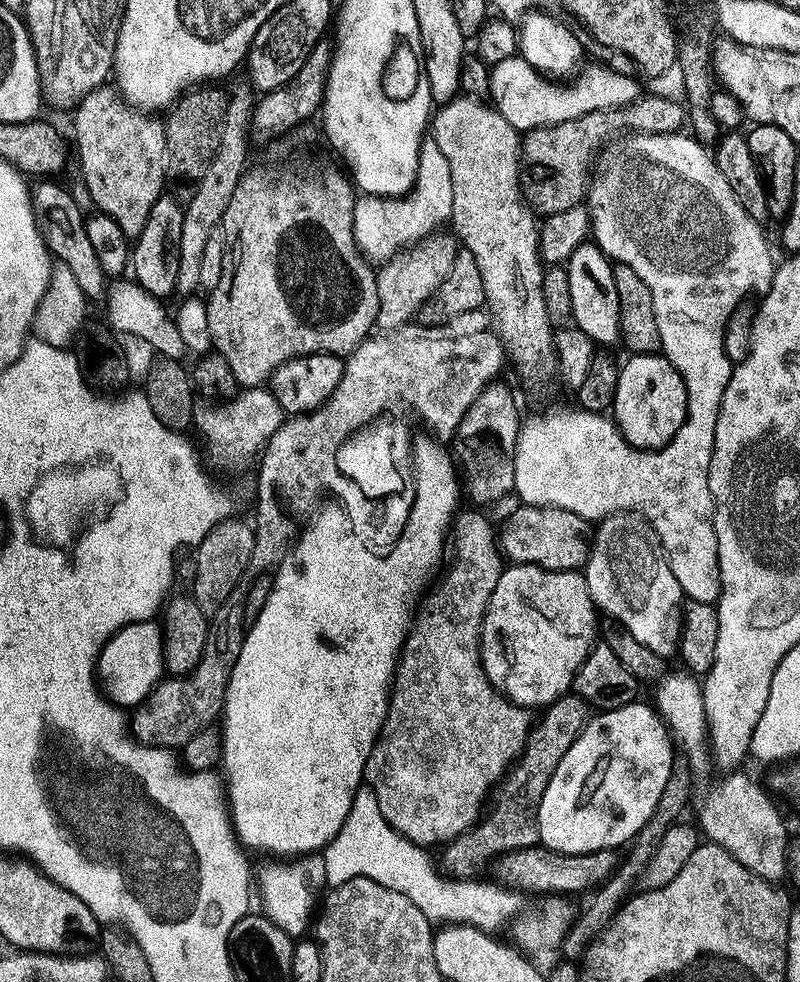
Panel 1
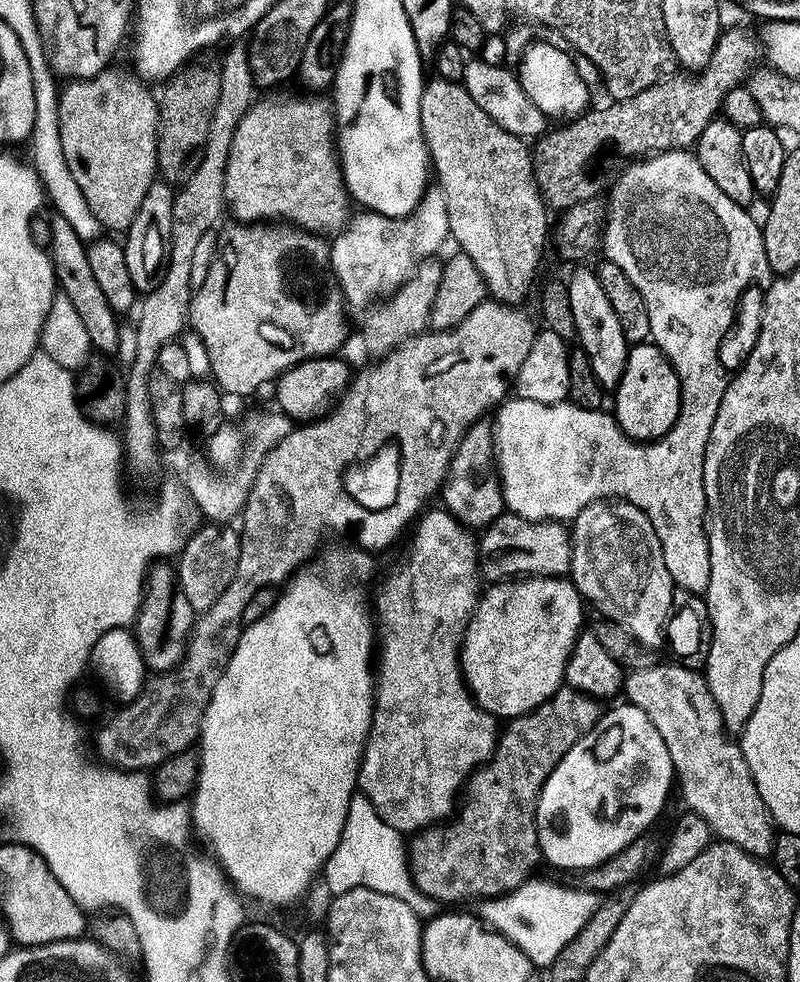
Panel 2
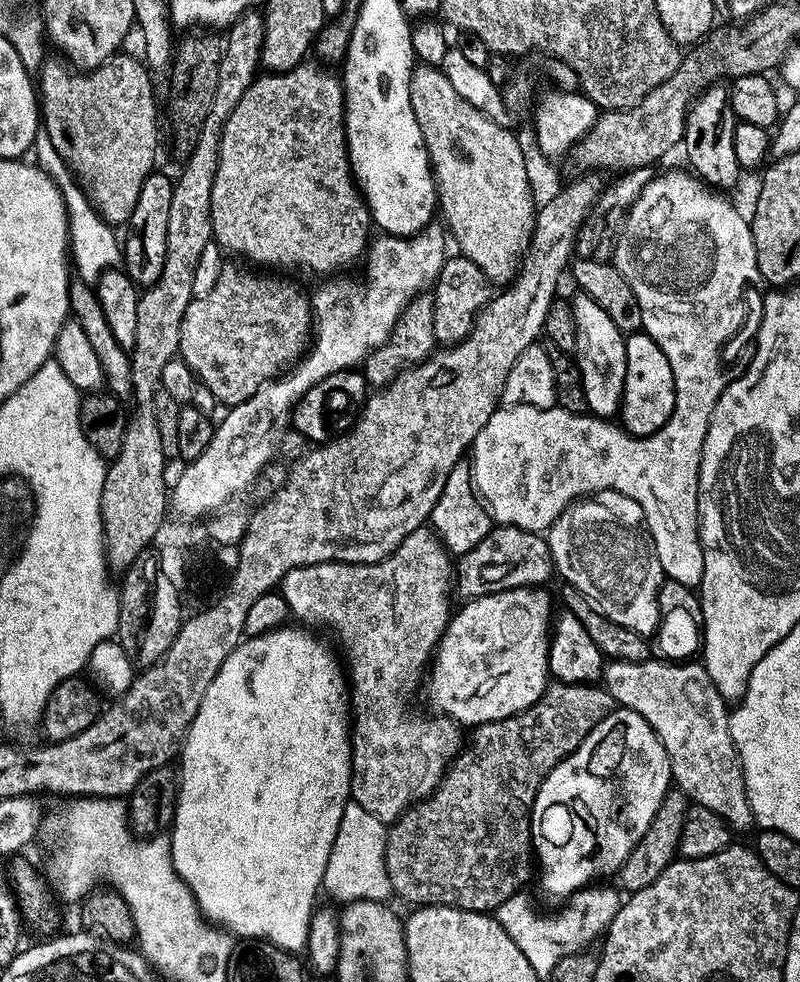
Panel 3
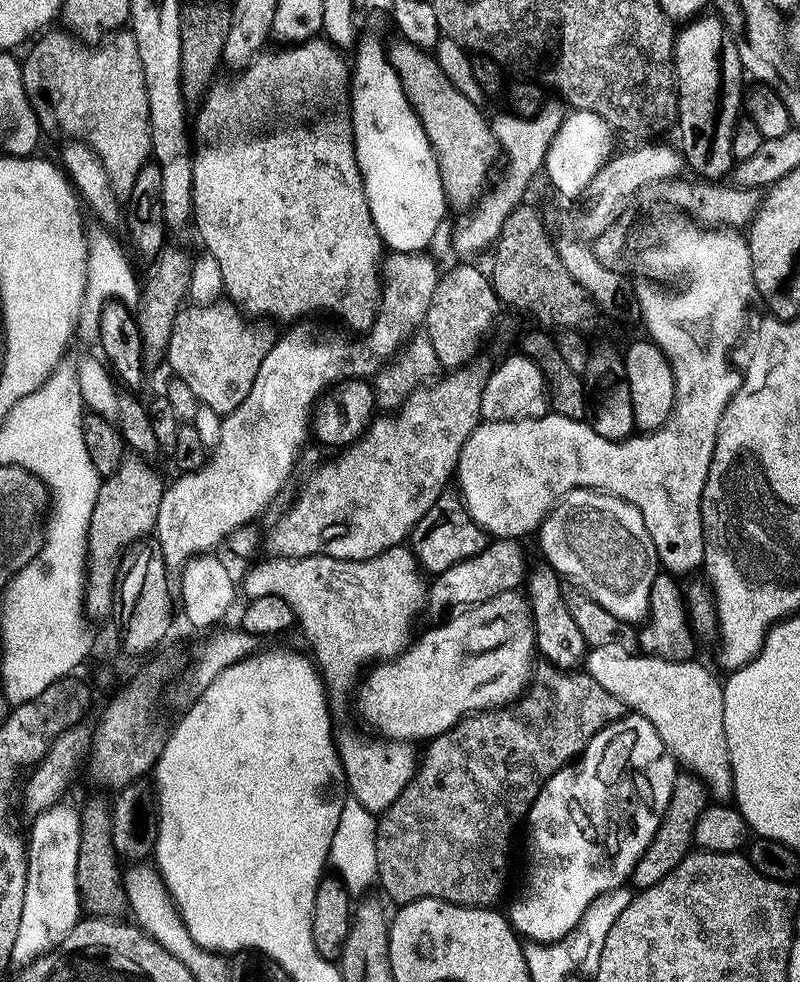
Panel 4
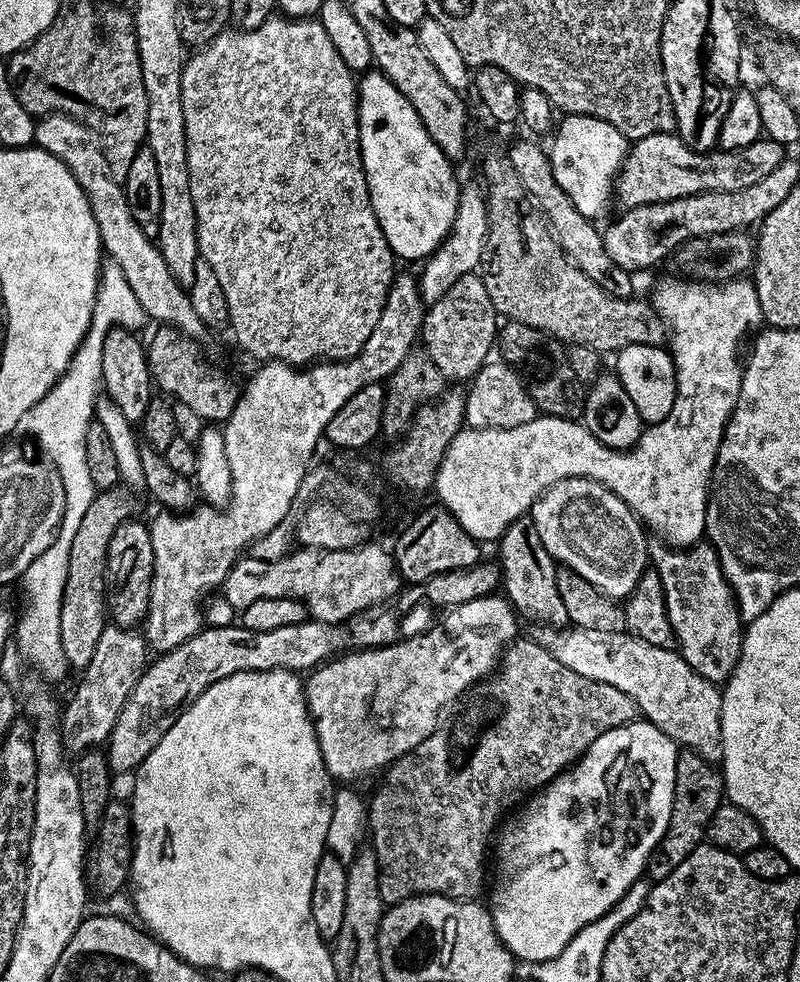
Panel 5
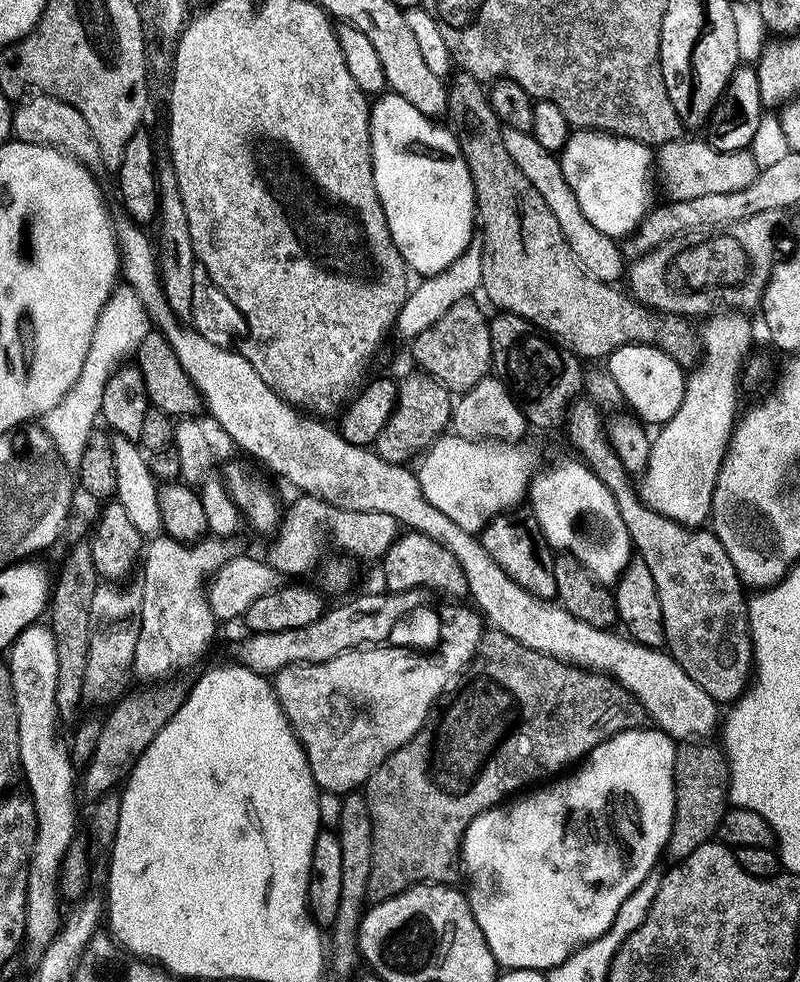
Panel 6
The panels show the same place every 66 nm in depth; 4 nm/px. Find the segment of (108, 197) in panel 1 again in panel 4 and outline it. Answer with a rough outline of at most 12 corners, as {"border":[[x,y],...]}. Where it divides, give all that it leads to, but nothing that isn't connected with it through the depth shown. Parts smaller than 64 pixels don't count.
{"border":[[128,30],[45,31],[20,65],[41,129],[88,144],[117,197],[152,155]]}

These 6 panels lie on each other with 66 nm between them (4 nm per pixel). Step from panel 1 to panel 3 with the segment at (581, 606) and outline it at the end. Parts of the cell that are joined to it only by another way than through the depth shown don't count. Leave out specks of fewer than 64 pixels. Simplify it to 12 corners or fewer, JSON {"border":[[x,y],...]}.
{"border":[[543,587],[469,599],[437,644],[432,704],[479,726],[550,683]]}

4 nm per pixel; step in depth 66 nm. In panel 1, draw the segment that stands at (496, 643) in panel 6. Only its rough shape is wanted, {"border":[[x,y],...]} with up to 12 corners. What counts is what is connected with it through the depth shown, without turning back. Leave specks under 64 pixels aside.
{"border":[[590,705],[541,712],[486,811],[443,845],[442,868],[476,878],[540,844],[538,810]]}

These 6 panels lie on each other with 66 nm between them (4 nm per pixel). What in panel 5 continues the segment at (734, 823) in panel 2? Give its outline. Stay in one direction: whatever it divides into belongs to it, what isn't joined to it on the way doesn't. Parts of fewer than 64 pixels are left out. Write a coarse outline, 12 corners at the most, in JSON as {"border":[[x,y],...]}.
{"border":[[568,630],[550,650],[630,694],[677,745],[723,761],[722,692],[621,630]]}

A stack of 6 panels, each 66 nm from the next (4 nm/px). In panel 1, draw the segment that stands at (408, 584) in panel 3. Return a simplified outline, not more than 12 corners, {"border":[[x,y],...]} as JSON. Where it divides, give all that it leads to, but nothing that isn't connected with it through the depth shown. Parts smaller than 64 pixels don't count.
{"border":[[455,517],[364,767],[421,846],[480,819],[534,716],[489,682],[497,529]]}

